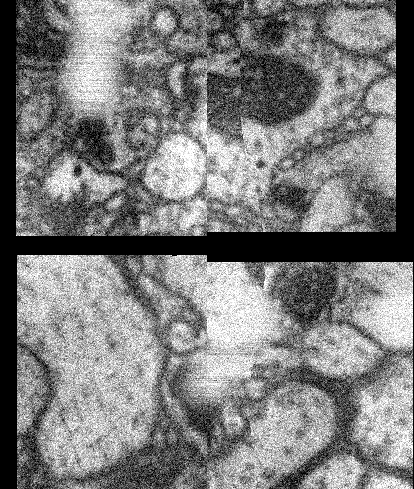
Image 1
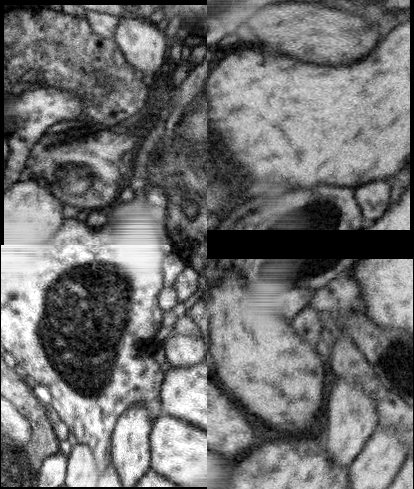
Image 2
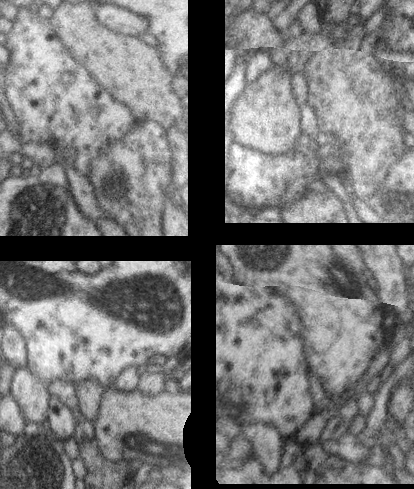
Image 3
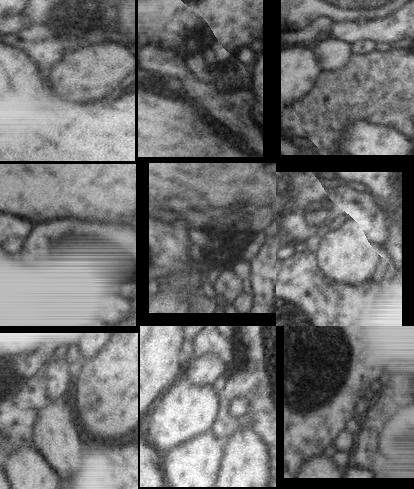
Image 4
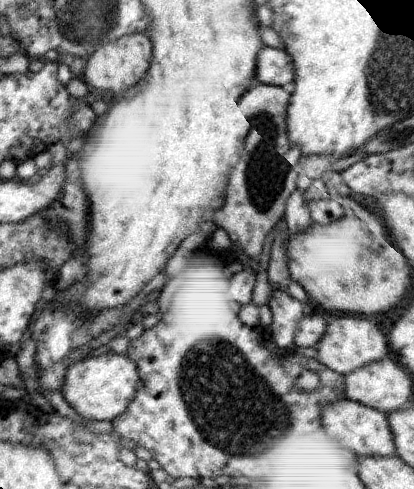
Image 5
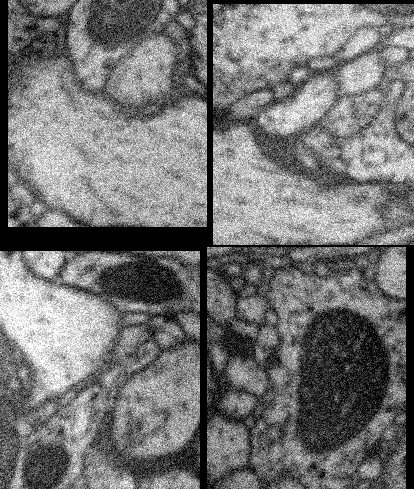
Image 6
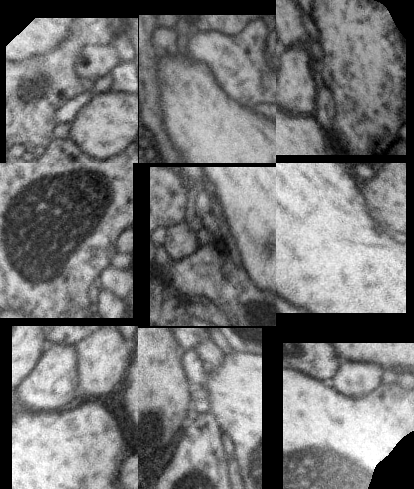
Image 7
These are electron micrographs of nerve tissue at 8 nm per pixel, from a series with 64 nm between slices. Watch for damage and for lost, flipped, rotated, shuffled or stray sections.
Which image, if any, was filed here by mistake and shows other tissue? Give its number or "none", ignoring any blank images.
3

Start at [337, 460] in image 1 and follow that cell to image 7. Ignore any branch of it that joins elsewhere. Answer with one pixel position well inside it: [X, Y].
[104, 357]

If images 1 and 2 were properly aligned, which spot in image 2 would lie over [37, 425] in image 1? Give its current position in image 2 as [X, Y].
[261, 45]

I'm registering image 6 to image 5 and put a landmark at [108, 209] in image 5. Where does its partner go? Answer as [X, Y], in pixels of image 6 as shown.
[259, 175]

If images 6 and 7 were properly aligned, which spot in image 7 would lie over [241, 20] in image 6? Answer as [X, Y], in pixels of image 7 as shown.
[391, 67]

